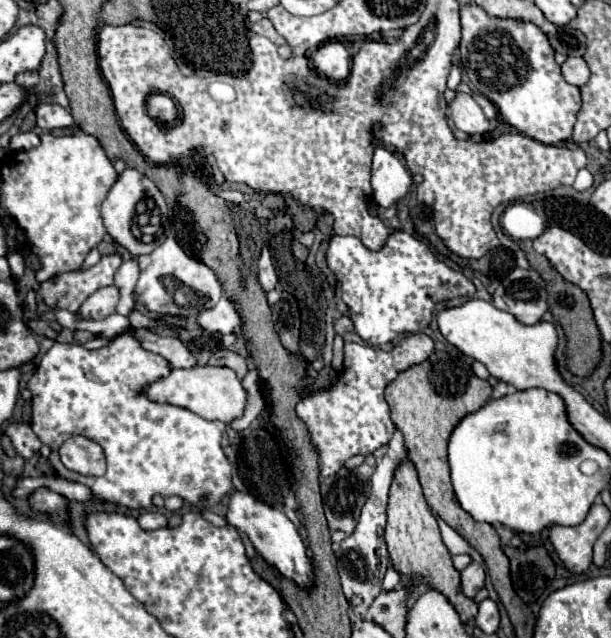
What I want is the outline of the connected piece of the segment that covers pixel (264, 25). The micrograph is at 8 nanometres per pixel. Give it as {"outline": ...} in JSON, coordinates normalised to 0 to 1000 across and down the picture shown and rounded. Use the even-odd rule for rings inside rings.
{"outline":[[[432,27],[432,30],[426,30],[422,36],[416,36],[412,42],[409,42],[416,52],[422,52],[422,55],[432,55],[432,58],[439,58],[445,67],[452,67],[452,71],[465,71],[468,64],[465,64],[465,58],[458,58],[455,52],[452,52],[452,45],[445,42],[445,36]]]}

